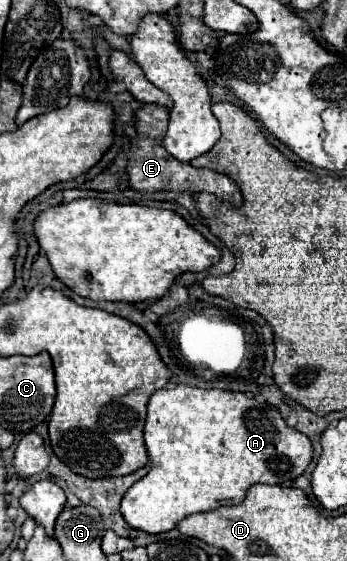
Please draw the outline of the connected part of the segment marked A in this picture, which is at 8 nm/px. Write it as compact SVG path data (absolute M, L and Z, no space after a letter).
M187 384L163 388L151 396L147 406L145 446L153 466L145 478L127 490L121 502L121 512L133 528L149 534L169 532L183 518L197 512L215 510L225 502L243 502L253 484L261 482L289 486L305 472L313 458L311 440L299 430L289 428L275 408L265 408L255 398L247 398L243 392L203 390Z

